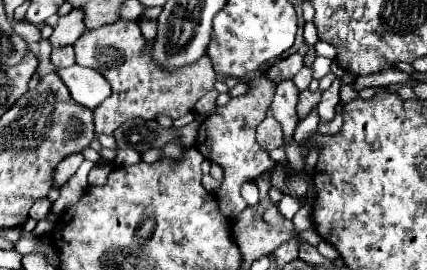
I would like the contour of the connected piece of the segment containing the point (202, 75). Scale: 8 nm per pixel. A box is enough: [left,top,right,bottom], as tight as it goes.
[73,19,215,135]

